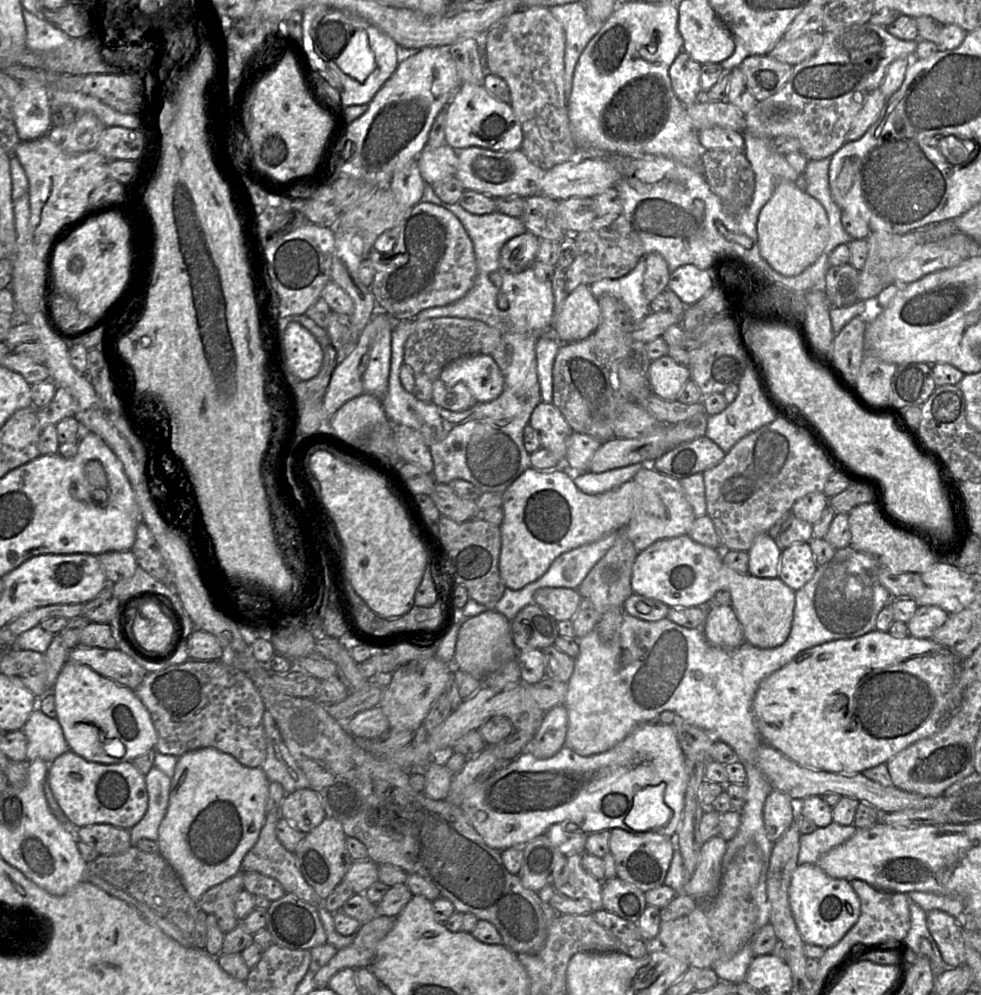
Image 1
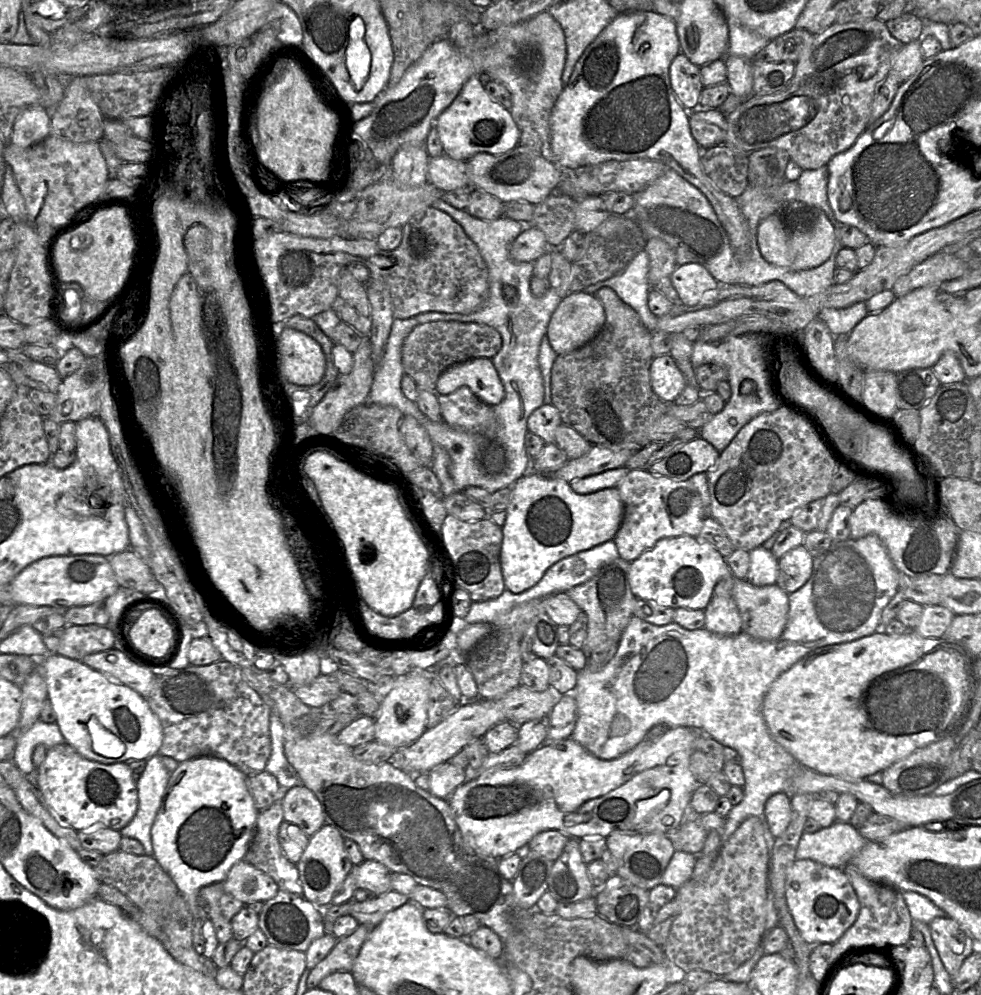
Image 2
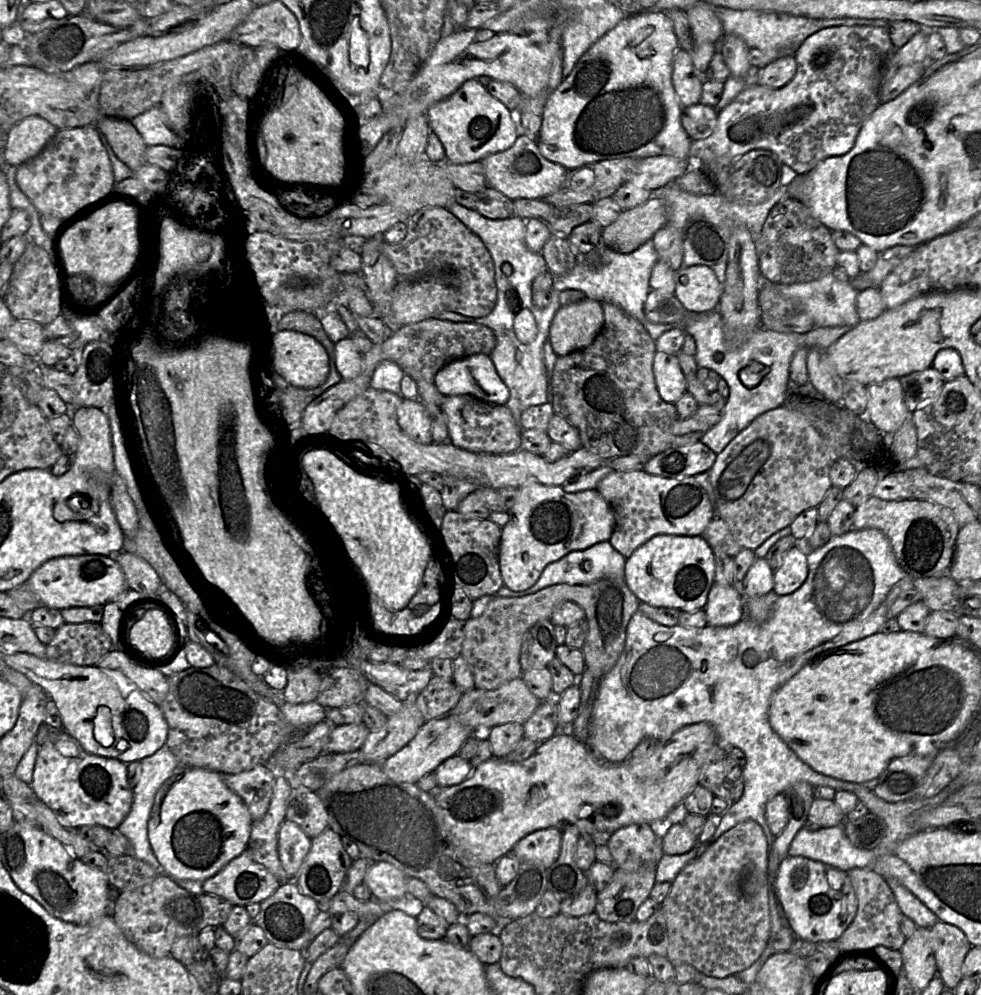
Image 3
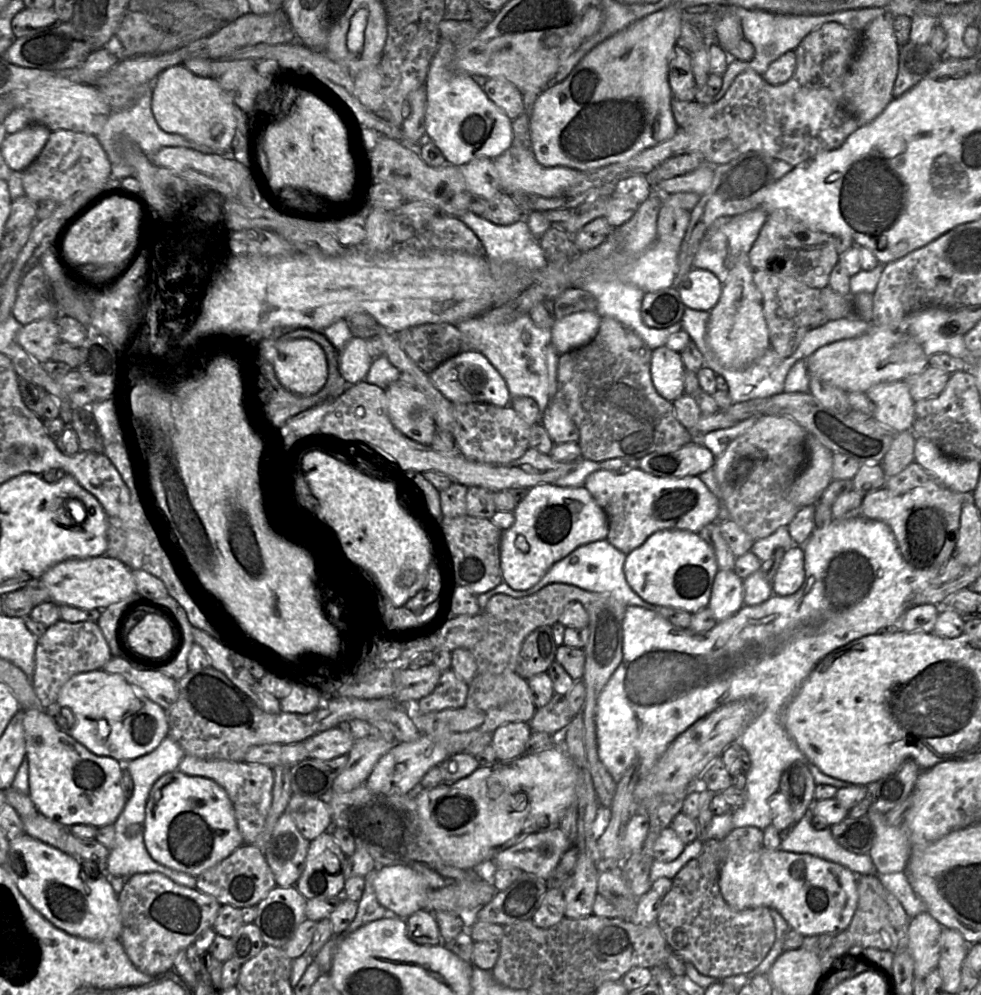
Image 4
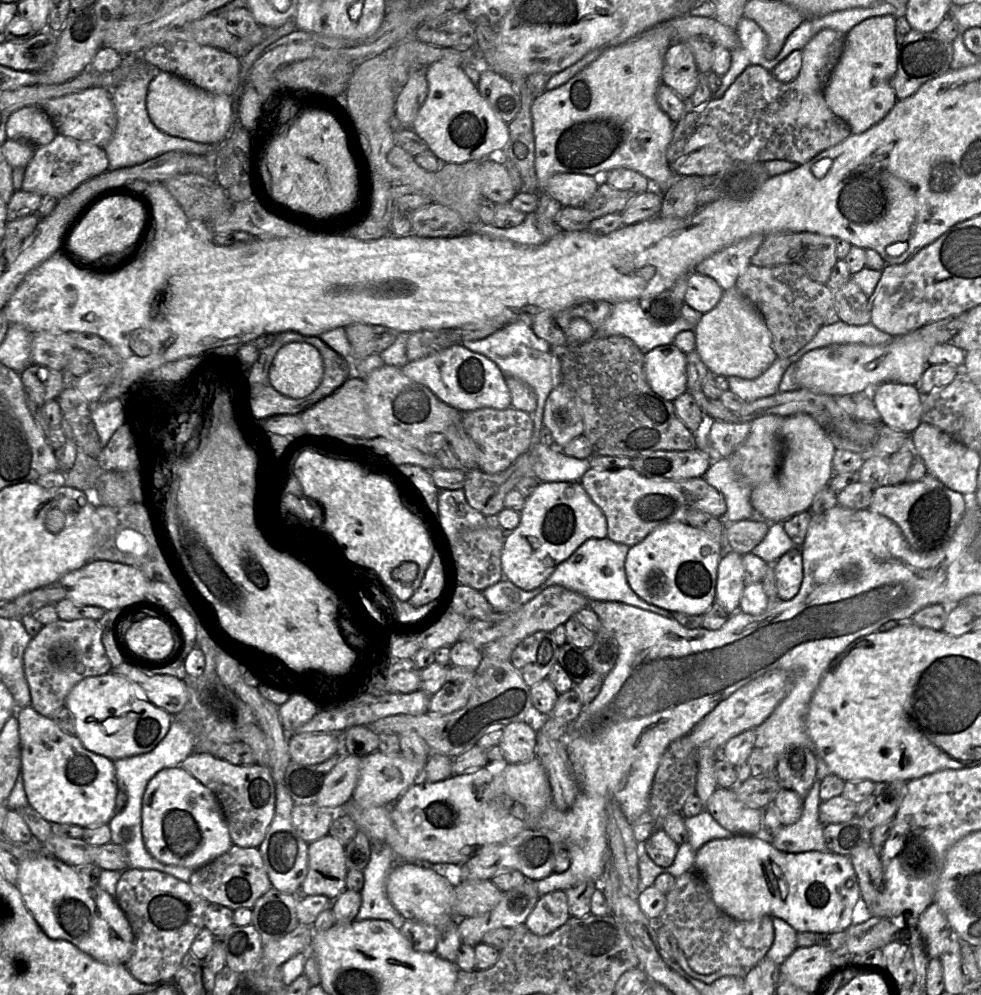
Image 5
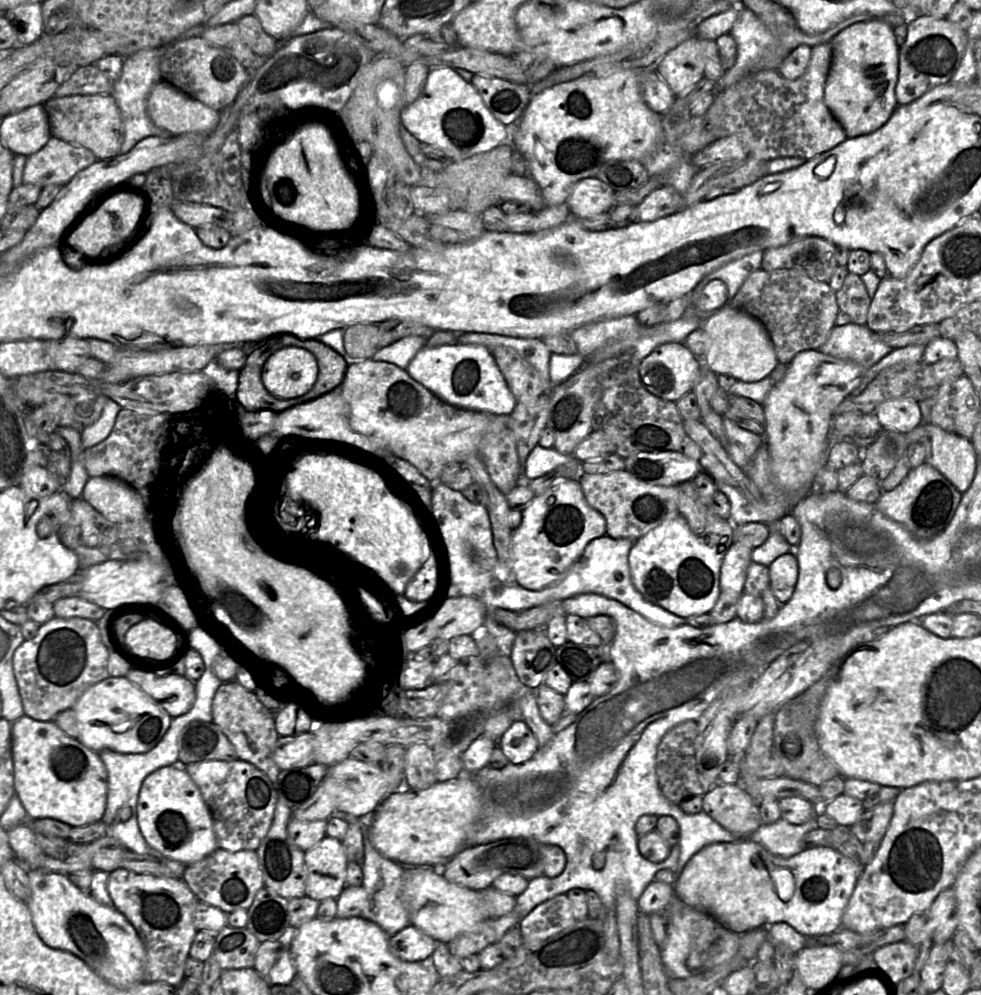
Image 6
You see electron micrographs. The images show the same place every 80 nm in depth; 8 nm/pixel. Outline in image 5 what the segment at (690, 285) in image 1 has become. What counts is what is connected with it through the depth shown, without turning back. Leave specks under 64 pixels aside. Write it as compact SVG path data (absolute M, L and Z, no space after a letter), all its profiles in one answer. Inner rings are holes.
M694 270L687 279L685 303L704 315L718 305L723 292L718 281Z

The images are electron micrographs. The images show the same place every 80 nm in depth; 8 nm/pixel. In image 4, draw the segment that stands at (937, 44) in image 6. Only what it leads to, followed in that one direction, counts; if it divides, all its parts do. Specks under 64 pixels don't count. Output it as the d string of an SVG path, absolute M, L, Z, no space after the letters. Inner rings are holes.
M908 41L900 47L898 71L893 85L893 97L897 98L910 90L942 61L929 43Z

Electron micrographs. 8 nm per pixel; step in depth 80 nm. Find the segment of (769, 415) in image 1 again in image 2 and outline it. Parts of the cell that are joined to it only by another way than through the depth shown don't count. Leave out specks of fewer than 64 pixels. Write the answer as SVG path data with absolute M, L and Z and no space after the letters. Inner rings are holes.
M748 333L730 336L720 342L704 342L697 340L693 344L691 364L693 368L706 363L714 363L726 367L727 381L731 387L731 397L724 408L706 423L699 431L699 437L712 444L722 452L740 429L754 417L765 412L773 412L779 408L768 385L765 369L764 349L762 345L763 333Z

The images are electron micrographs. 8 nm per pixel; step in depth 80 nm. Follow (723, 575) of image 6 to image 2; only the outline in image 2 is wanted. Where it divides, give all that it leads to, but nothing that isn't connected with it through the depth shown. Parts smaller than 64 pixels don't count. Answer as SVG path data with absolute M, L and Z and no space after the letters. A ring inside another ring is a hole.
M715 596L704 609L704 628L721 636L742 632L742 619L733 598Z

